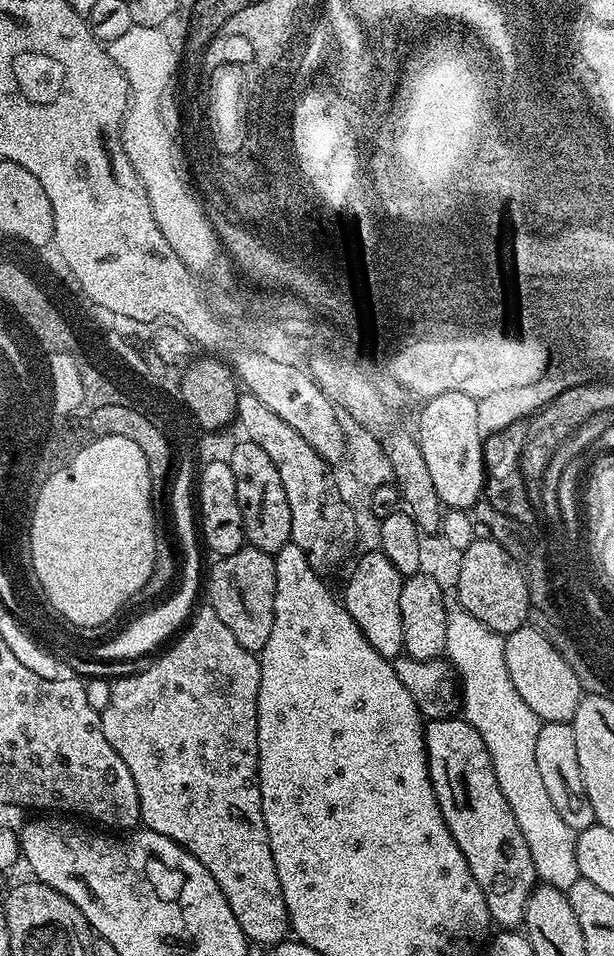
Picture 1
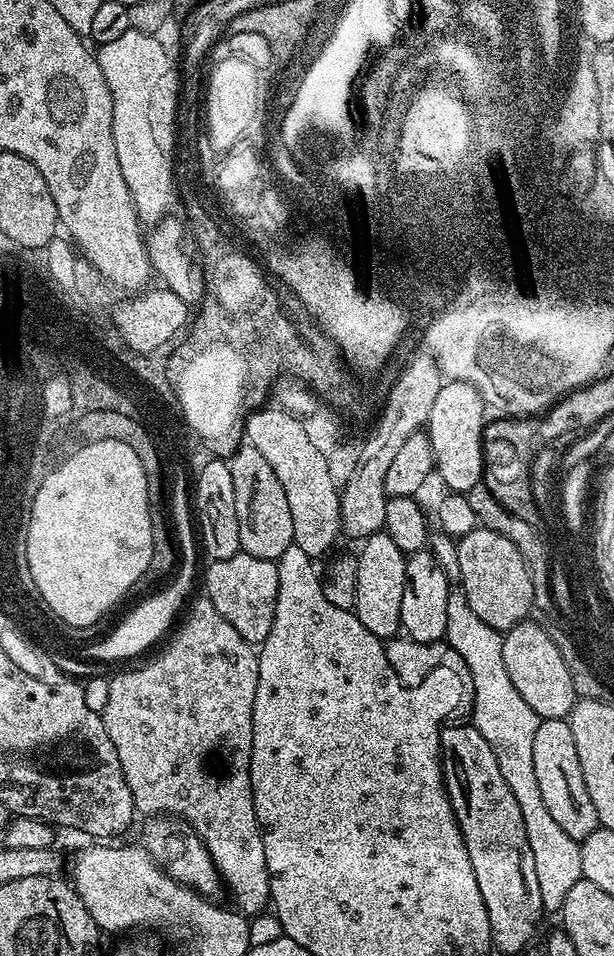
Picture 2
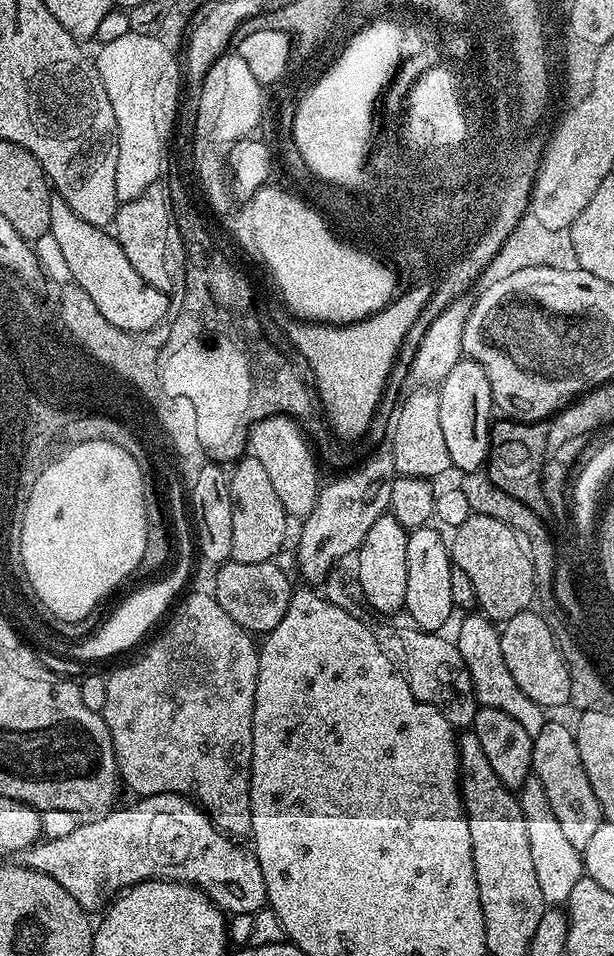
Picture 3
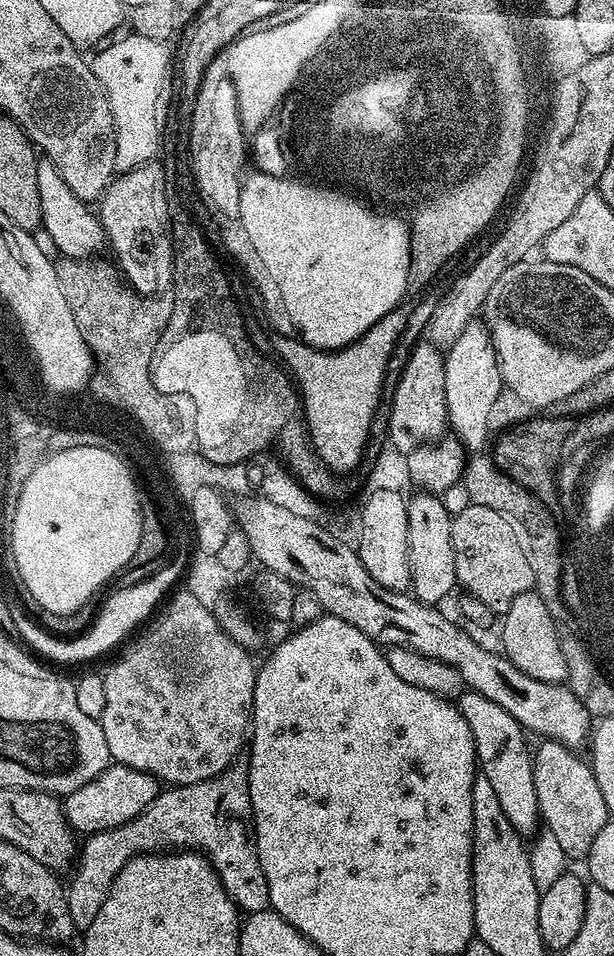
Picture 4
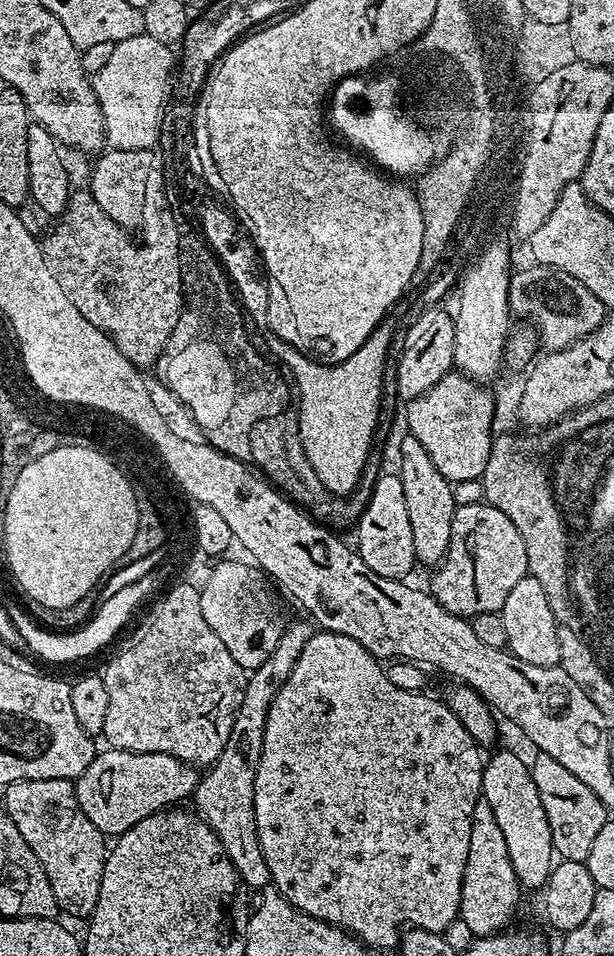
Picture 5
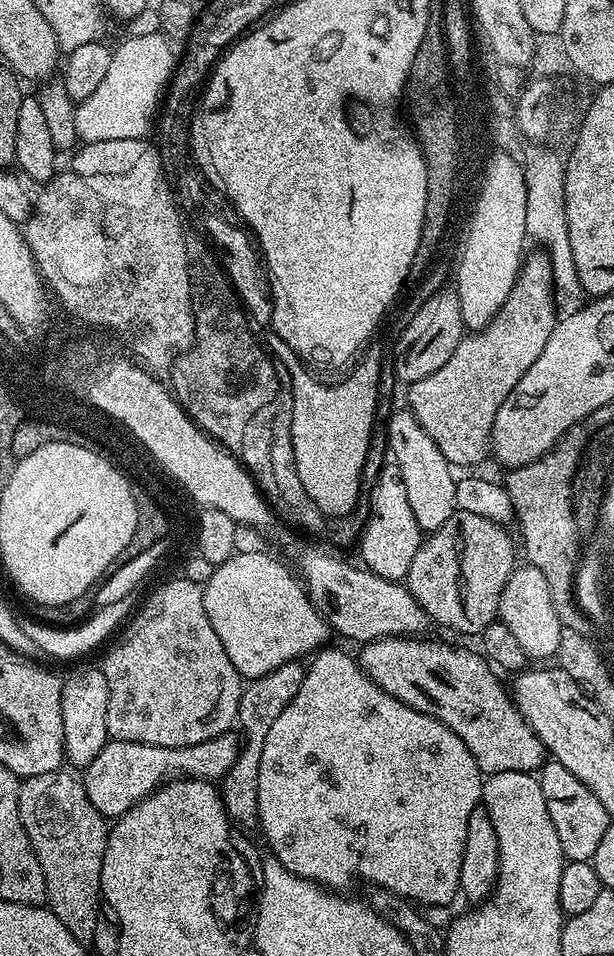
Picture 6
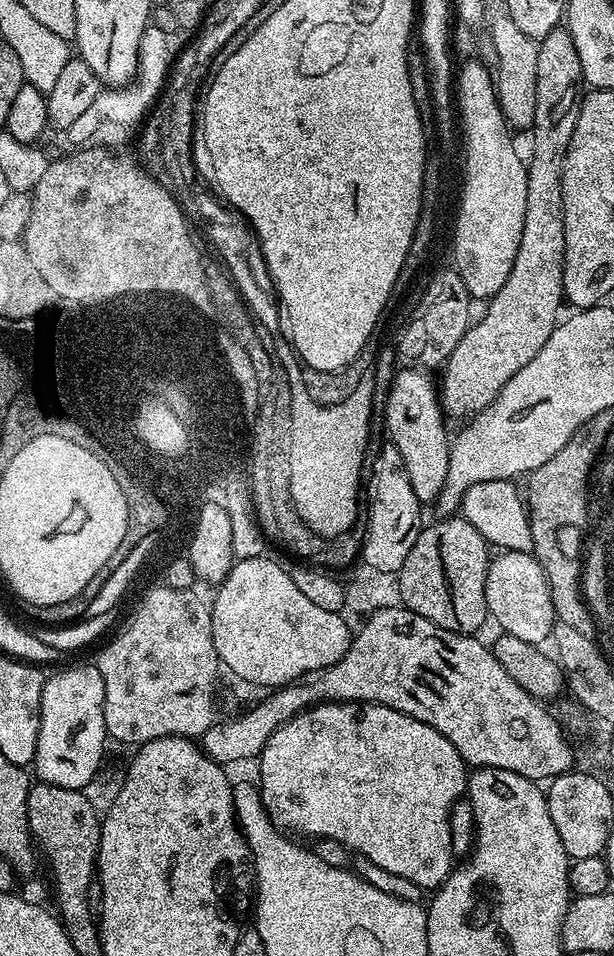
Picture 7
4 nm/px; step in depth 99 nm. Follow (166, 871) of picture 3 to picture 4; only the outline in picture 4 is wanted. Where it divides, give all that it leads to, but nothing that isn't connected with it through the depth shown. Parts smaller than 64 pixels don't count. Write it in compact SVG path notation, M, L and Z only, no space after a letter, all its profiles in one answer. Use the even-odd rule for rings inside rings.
M233 763L231 768L206 782L165 787L154 802L130 822L93 832L85 840L88 841L79 845L71 869L72 881L66 884L70 918L77 933L82 934L90 922L94 922L98 910L102 910L102 902L106 902L114 878L118 878L128 860L165 850L191 850L207 856L226 894L230 894L241 913L269 911L270 886L266 886L266 874L262 874L262 862L256 849L256 824L252 820L247 763Z

